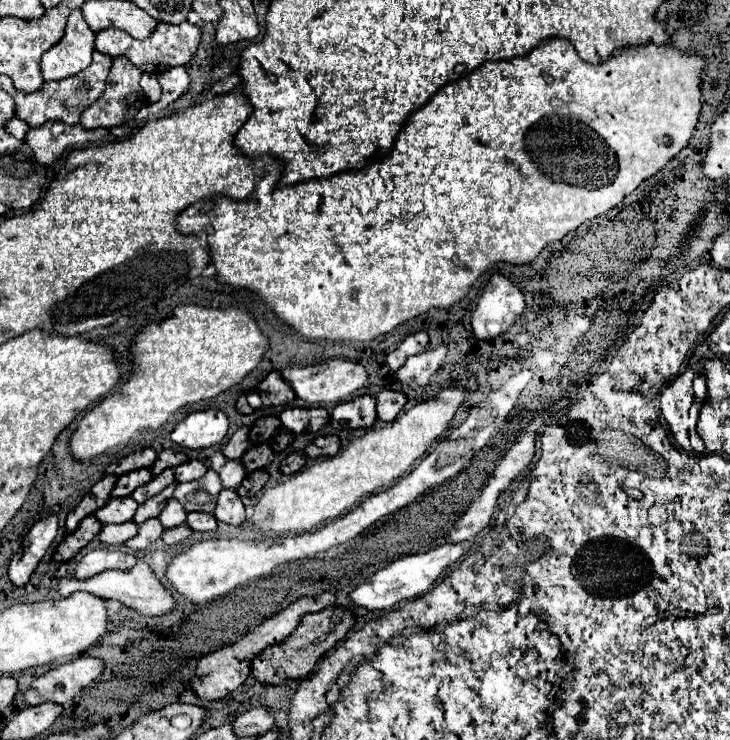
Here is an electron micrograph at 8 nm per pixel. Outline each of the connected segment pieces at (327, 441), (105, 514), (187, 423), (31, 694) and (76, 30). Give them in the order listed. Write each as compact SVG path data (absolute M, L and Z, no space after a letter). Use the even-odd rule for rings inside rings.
M317 436L307 444L303 452L309 458L325 458L325 456L335 456L335 452L339 452L339 446L341 446L339 436Z
M131 496L129 498L111 498L107 506L99 508L95 512L95 518L101 524L123 524L133 518L135 510L137 510L137 502Z
M201 410L181 420L169 438L183 448L201 450L221 442L227 434L227 428L229 420L221 410Z
M77 658L73 662L61 664L47 674L35 678L31 688L23 694L23 702L27 706L37 706L41 702L65 704L93 680L97 680L103 672L103 662L99 658Z
M81 10L71 12L65 28L65 36L43 56L43 78L61 80L75 76L91 64L95 32L87 26Z

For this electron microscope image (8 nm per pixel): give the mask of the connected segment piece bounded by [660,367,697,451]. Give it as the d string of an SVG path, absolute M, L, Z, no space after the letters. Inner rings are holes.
M689 367L686 369L663 389L660 396L660 408L675 446L679 446L681 450L691 451L687 420L689 420L689 408L696 401L696 397L693 398L691 385L697 375Z

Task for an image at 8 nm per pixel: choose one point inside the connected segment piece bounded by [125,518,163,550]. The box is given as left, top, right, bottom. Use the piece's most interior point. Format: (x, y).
(149, 531)

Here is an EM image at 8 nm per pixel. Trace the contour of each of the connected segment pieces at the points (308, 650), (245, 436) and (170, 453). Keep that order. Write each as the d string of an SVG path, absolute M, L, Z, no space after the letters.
M325 608L321 612L305 614L301 618L299 626L295 628L295 632L291 636L287 636L287 640L283 640L281 644L275 644L271 648L265 648L263 652L259 652L259 656L255 656L255 662L251 662L253 678L263 684L281 684L285 680L307 678L309 672L319 662L319 658L329 648L333 648L339 640L345 638L345 634L351 630L353 622L355 622L355 616L349 610L341 610L341 608Z
M239 428L227 442L227 446L221 450L225 458L239 460L243 452L249 448L249 428Z
M163 450L163 452L157 456L155 464L151 466L151 474L157 476L157 474L161 474L165 468L175 468L175 466L183 464L185 460L187 460L187 456L181 454L181 452L175 452L175 450Z

